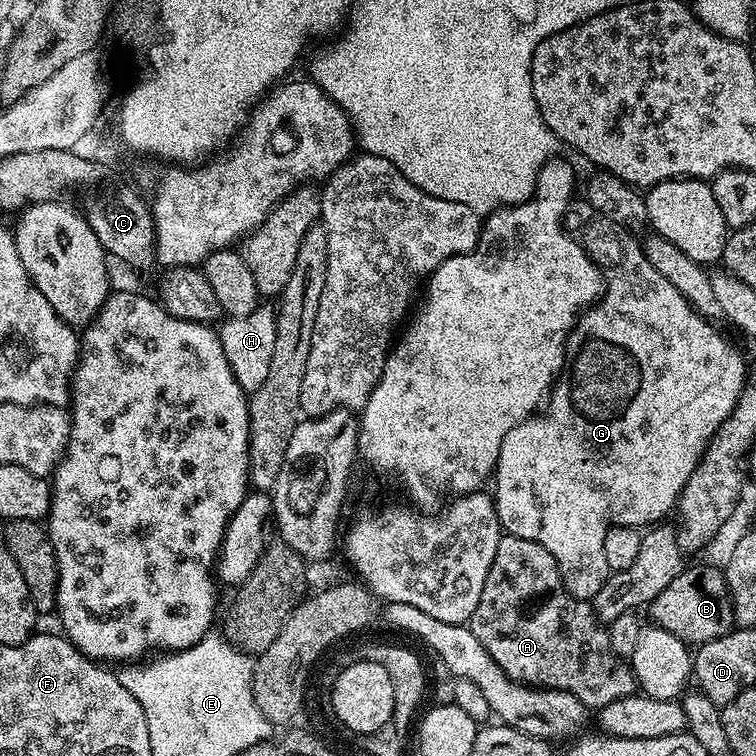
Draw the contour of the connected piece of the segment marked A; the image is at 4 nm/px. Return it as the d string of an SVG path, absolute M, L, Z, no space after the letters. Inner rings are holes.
M501 535L498 551L494 553L494 562L490 566L490 574L486 574L486 586L482 586L482 598L478 602L478 610L474 610L470 627L474 638L478 638L478 642L482 642L486 654L490 654L490 658L494 662L498 662L498 666L504 671L505 675L517 684L529 684L534 688L553 688L554 690L569 692L574 694L574 698L578 698L578 702L582 702L585 709L588 710L598 710L602 706L606 706L606 702L618 702L618 698L626 698L637 691L636 675L621 657L614 654L608 637L608 629L596 617L596 611L592 608L591 603L587 600L576 600L569 594L563 578L560 577L558 562L554 558L554 554L550 554L550 550L546 550L546 546L542 546L538 542L530 542L530 538Z

